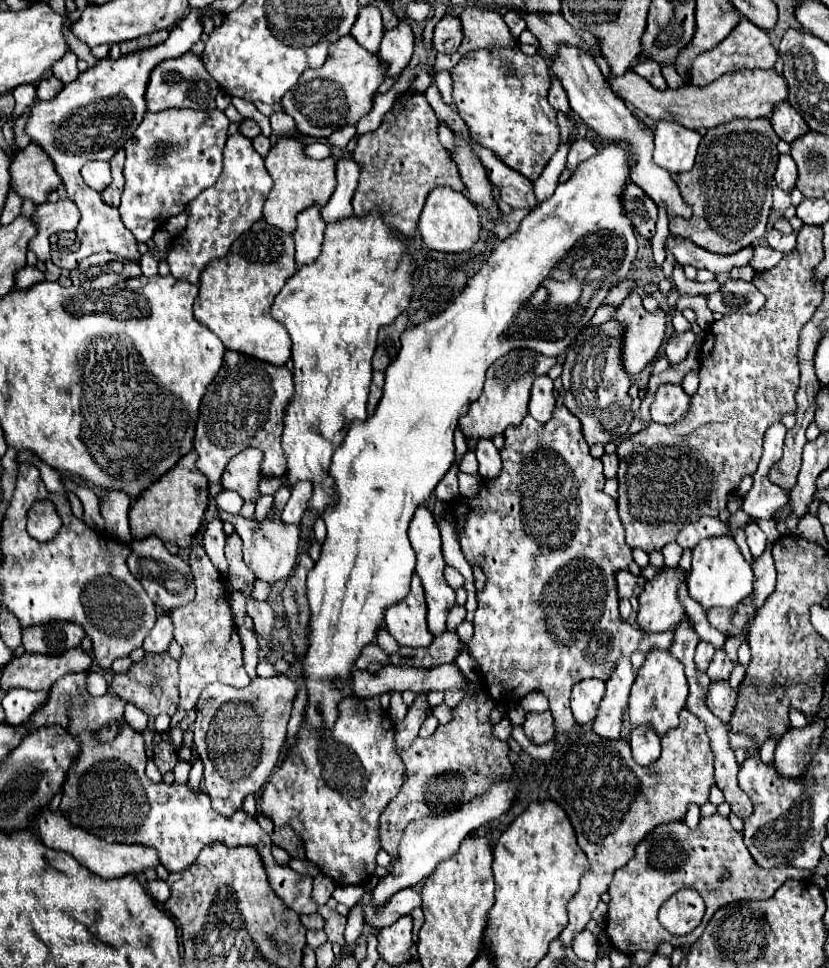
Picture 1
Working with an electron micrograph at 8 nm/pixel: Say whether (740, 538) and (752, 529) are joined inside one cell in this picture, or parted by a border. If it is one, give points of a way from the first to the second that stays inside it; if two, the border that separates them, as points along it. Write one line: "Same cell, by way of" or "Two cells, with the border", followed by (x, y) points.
Two cells, with the border (746, 527), (745, 536), (747, 536), (747, 544), (751, 549), (751, 554), (753, 554), (754, 559)

